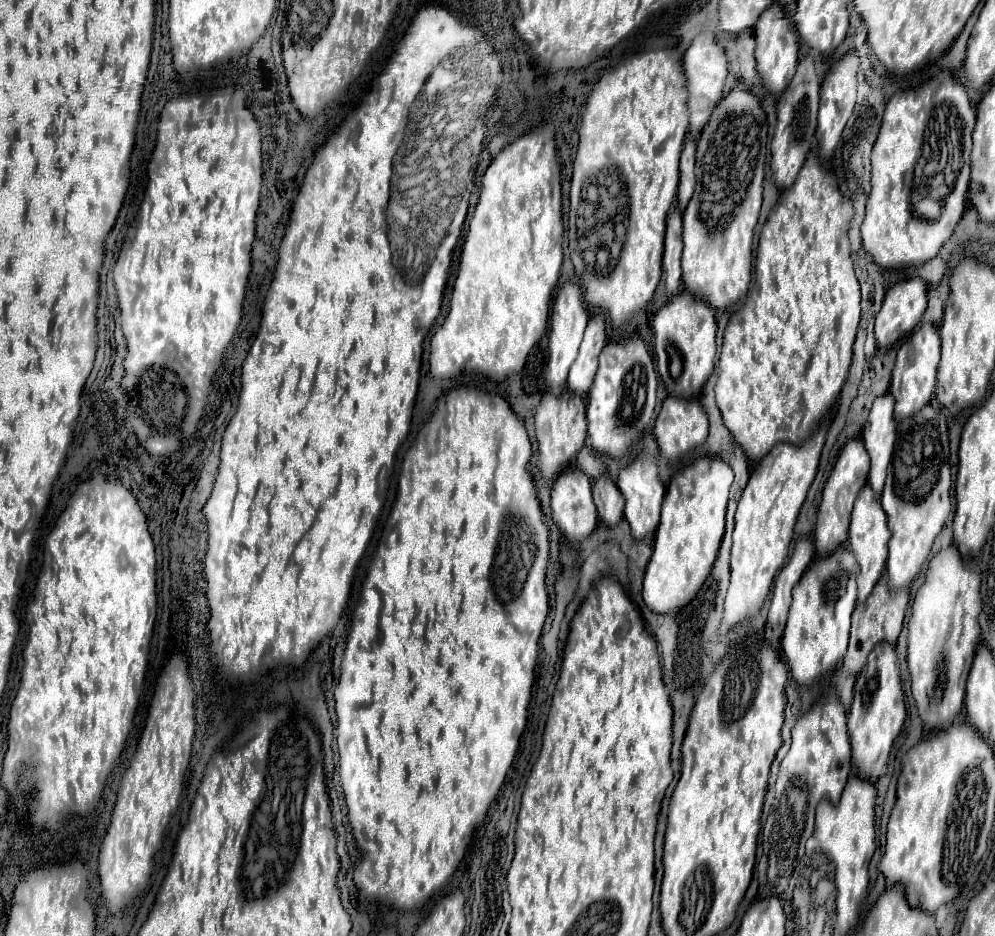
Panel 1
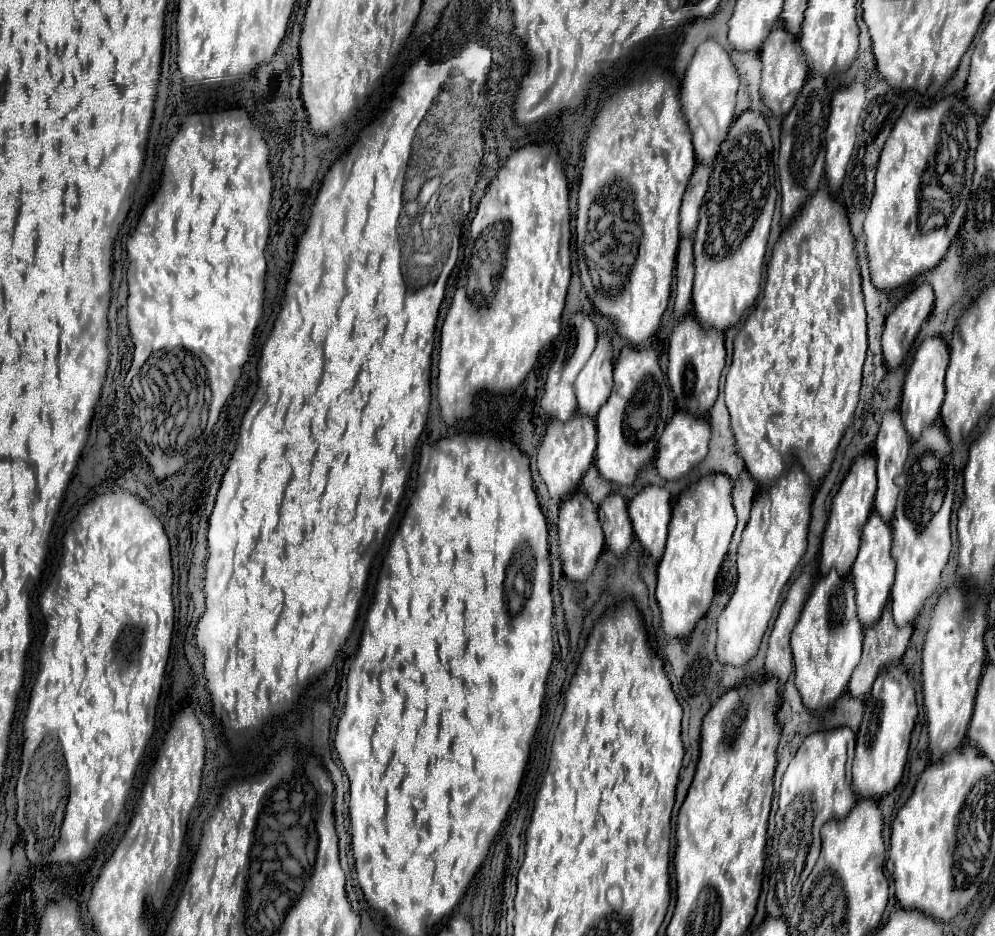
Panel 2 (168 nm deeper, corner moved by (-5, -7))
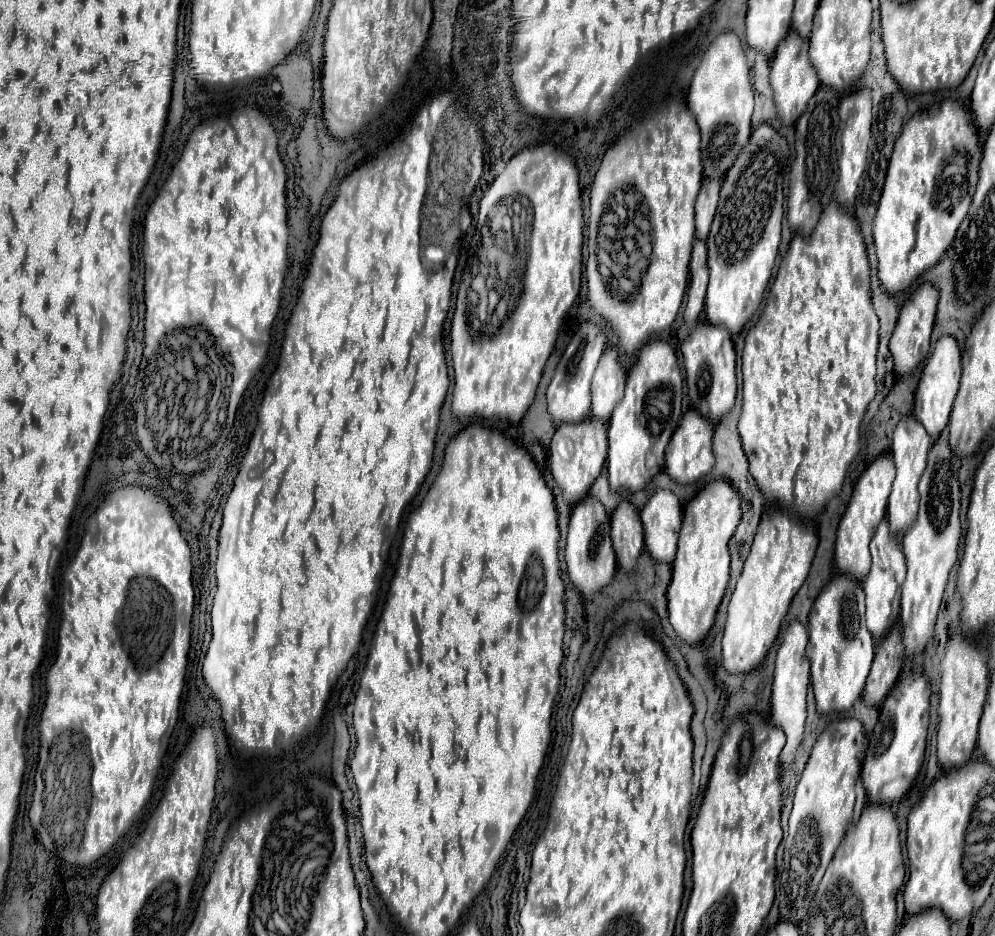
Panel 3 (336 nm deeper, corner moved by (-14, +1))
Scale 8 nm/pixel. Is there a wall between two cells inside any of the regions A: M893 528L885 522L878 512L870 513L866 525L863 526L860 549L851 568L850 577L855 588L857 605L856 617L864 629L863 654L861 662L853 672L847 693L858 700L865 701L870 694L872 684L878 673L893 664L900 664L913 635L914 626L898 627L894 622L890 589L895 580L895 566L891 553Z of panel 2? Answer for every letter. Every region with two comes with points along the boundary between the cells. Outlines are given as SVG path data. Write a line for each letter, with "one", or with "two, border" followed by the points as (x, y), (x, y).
A: two, border (889, 601), (881, 611), (880, 617), (864, 629)

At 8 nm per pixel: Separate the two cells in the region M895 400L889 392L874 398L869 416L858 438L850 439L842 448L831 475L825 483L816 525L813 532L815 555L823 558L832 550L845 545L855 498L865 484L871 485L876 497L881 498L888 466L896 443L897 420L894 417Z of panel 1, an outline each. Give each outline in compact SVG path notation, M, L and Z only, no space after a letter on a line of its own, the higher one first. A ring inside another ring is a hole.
M889 392L874 398L860 438L870 457L868 485L881 498L888 466L896 443L897 420L894 417L895 400Z
M853 438L846 442L836 462L826 481L827 483L825 483L821 503L818 506L819 510L816 513L817 522L814 527L813 540L816 550L815 555L820 558L847 543L848 527L855 498L857 498L861 488L868 484L870 457L862 438Z

